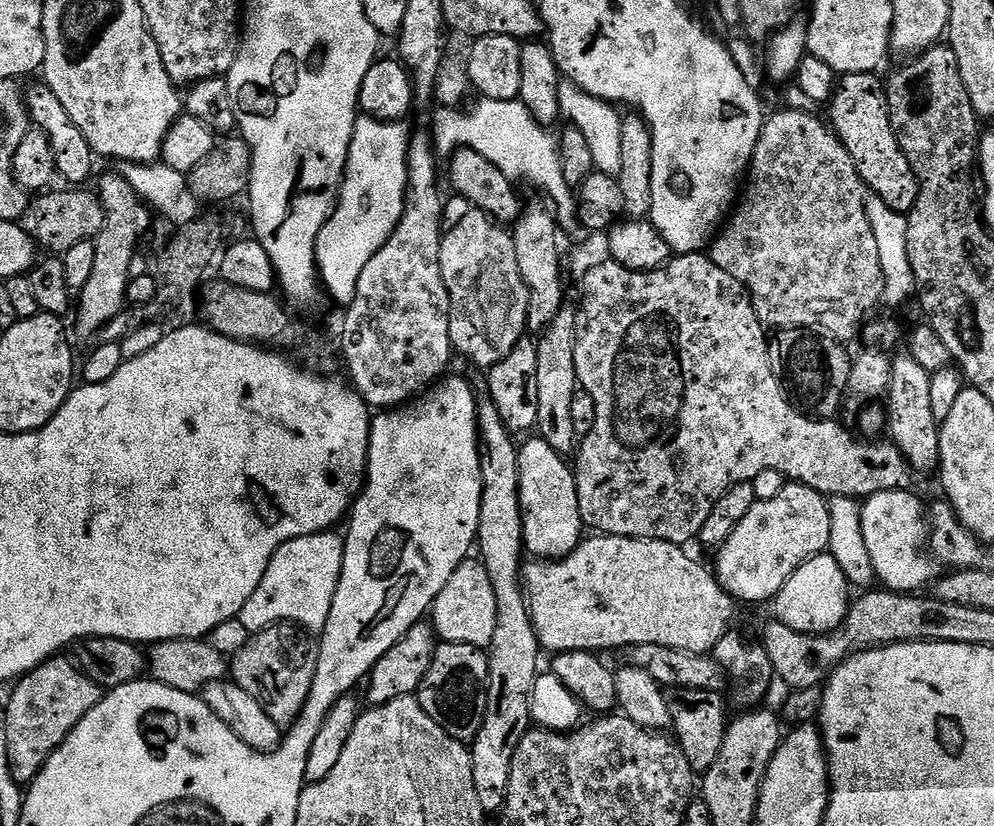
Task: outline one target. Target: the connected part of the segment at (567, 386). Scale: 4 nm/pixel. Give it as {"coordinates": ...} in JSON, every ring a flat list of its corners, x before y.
{"coordinates":[[565,302,547,328,535,341,538,354,538,418,536,430,539,437,550,443,560,455,569,455,576,446,578,437,571,421,571,403,578,391,577,374,574,370,574,346,576,345,577,305]]}

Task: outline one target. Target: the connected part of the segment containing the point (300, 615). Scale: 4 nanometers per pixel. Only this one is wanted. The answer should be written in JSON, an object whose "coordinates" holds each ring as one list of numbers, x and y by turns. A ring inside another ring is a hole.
{"coordinates":[[329,530,313,536,294,538,276,551,274,558,270,558,270,566,266,566,266,574,262,574,262,582,258,582,258,590,250,594,250,602,246,602,246,606,242,606,240,611,238,618,242,626,246,626,248,633,255,634,263,628,281,622,299,626,301,629,309,628,310,631,316,632,315,634,323,633,326,618,330,618,330,606,334,606,334,594,338,590,344,561,344,536,335,536,336,534,335,531]]}

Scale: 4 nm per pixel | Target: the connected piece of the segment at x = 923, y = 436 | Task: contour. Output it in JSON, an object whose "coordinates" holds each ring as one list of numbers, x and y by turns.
{"coordinates":[[904,350,891,359,892,372,886,393,888,416,886,412,886,432,891,443,900,449,905,463,913,473,935,473,940,467,940,423,931,412,930,382,932,373,919,366,909,351]]}

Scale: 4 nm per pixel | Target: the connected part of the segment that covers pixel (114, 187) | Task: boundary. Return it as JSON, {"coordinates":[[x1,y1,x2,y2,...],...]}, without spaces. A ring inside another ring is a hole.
{"coordinates":[[119,171,108,172,101,178,98,197,104,208,104,221,95,231,94,270,83,291,78,294,74,308,77,334,91,338,128,304,128,281,134,272,132,259,136,256,136,242,147,228,150,215,148,205]]}

